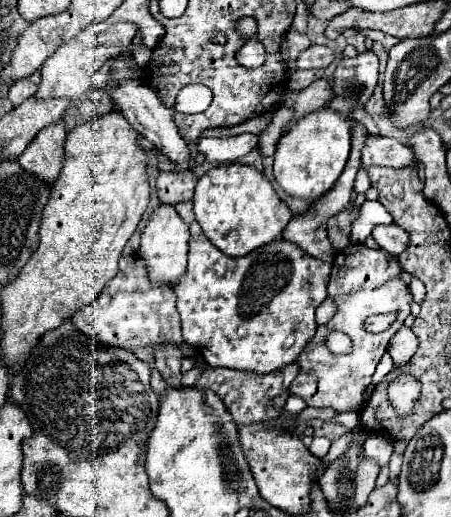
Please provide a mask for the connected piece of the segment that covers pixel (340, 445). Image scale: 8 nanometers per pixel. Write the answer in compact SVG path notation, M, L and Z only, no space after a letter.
M343 434L339 440L335 440L335 442L331 444L327 456L323 458L325 464L331 464L335 458L339 458L341 454L345 454L345 450L347 450L347 446L349 446L349 436L351 436L351 434Z

